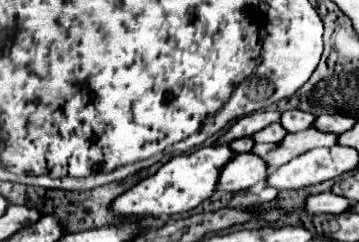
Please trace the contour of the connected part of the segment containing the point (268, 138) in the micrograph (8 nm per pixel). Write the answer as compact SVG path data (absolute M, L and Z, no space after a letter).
M271 123L263 131L257 131L253 135L253 141L255 143L279 143L285 135L287 135L287 131L281 127L281 123Z

